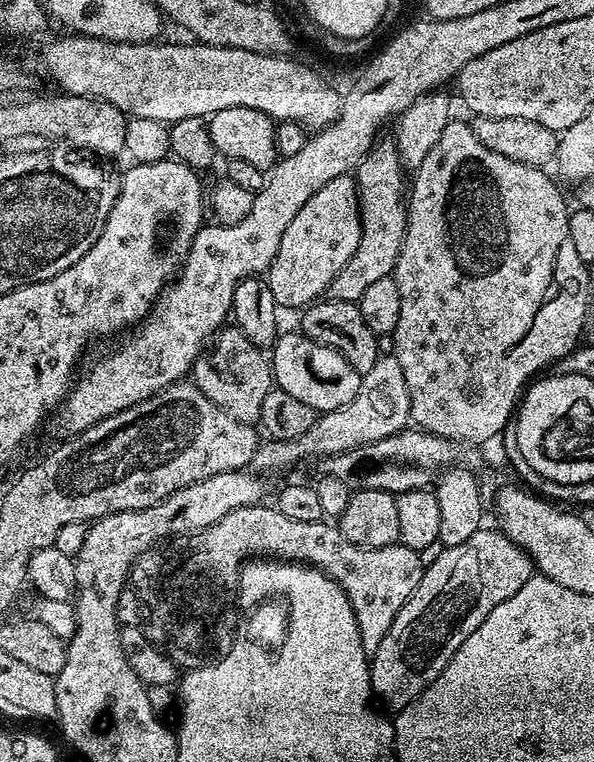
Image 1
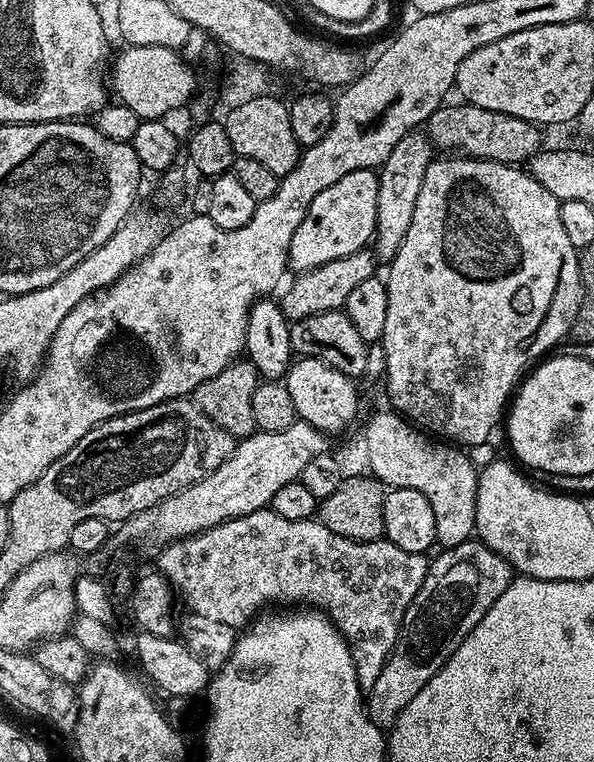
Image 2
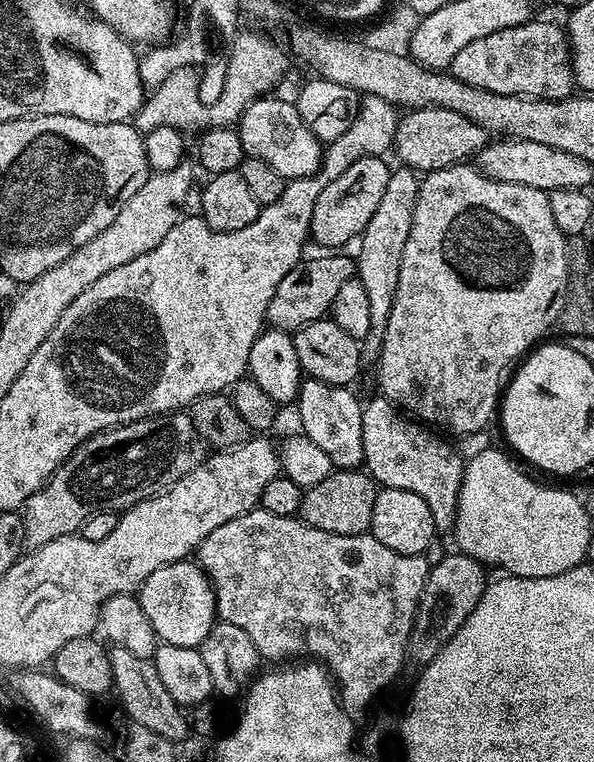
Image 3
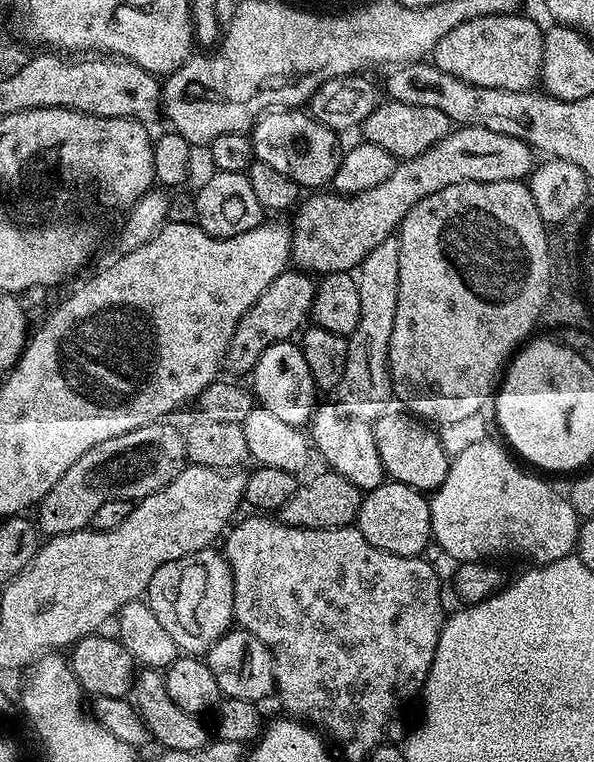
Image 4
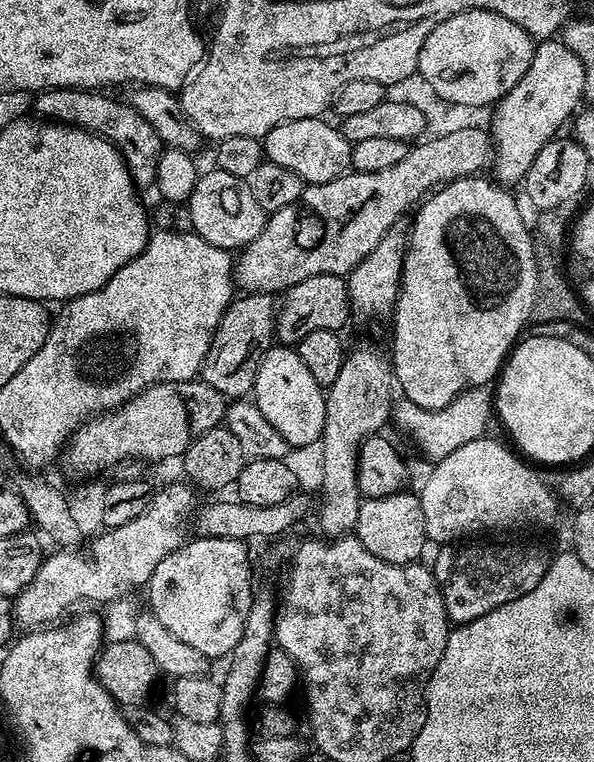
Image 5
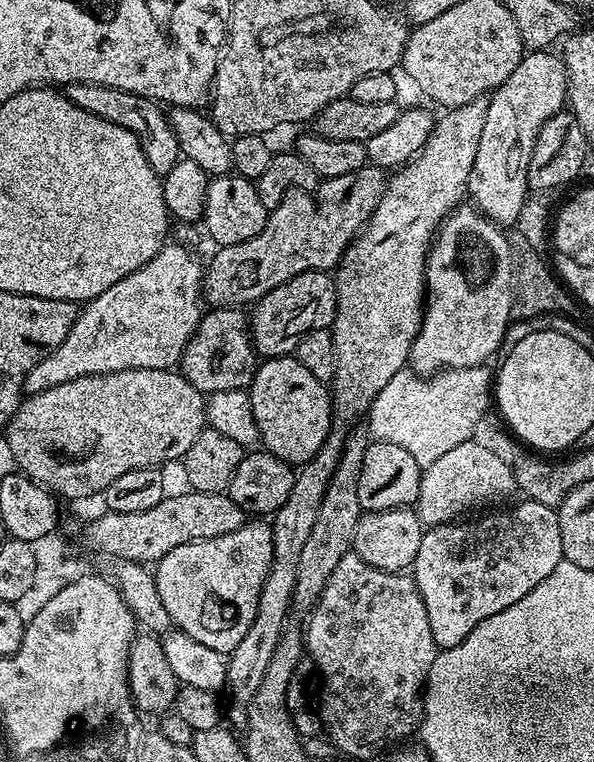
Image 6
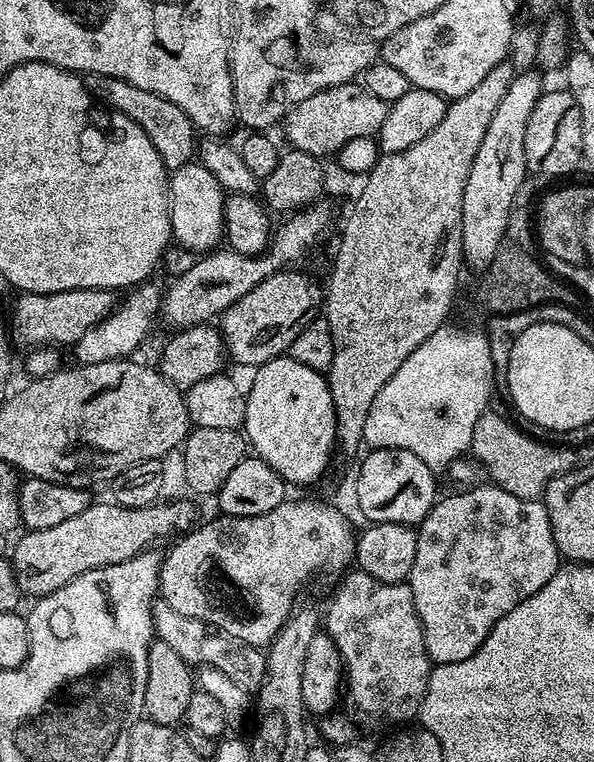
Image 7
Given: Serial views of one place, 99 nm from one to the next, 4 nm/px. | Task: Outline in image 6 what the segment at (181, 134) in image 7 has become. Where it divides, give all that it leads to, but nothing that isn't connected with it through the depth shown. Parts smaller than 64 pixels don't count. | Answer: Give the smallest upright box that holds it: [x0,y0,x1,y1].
[62,84,182,178]

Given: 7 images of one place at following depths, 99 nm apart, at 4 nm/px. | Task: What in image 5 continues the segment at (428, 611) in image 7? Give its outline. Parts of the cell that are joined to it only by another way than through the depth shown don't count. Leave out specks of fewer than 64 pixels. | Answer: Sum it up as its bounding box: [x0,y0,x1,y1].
[430,542,550,625]

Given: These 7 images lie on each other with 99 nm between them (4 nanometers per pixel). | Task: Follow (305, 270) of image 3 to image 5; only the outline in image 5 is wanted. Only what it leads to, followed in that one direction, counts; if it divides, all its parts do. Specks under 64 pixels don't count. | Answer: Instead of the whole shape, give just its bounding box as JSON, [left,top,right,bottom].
[199,292,278,398]

